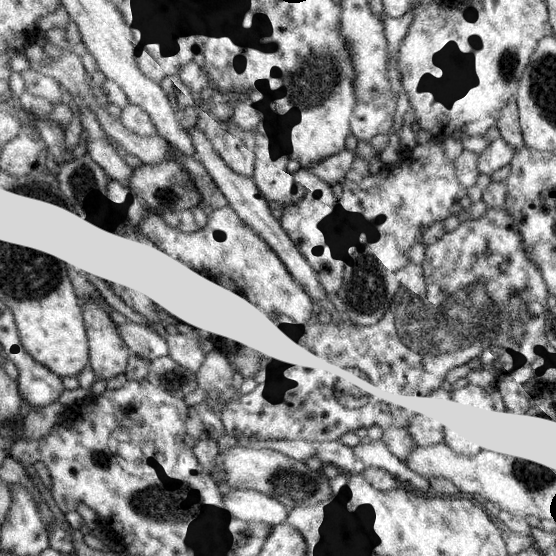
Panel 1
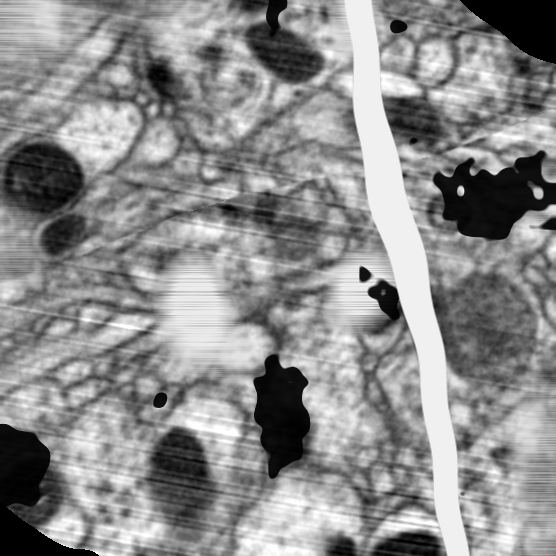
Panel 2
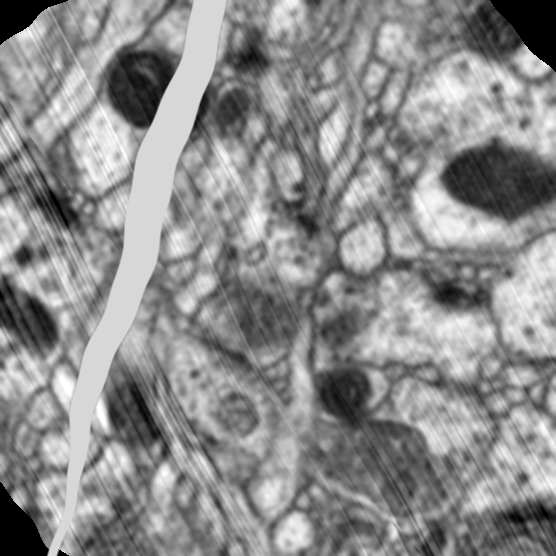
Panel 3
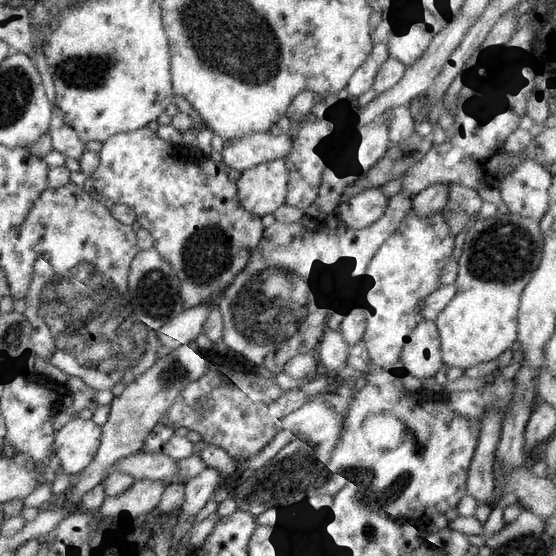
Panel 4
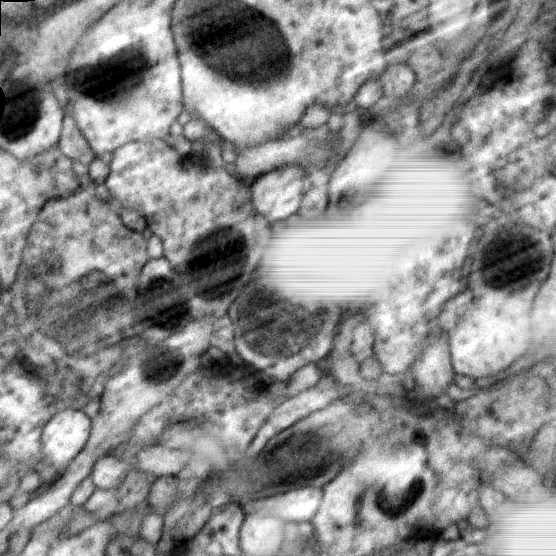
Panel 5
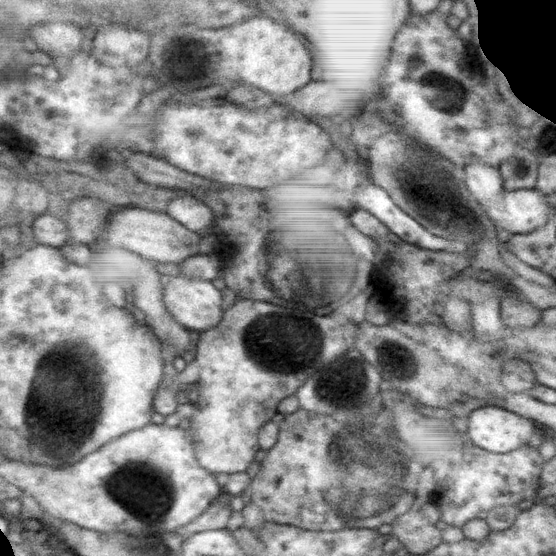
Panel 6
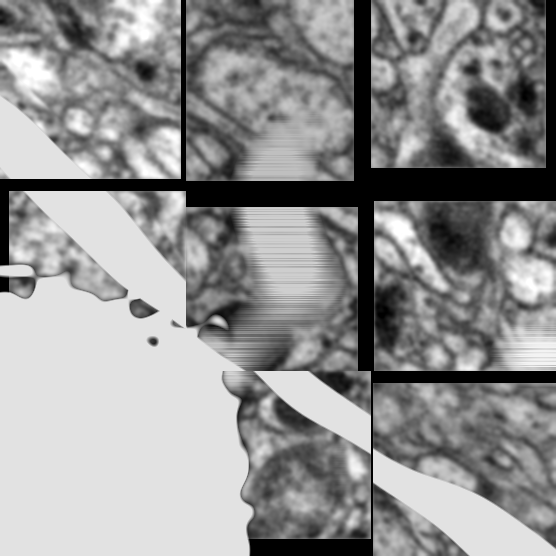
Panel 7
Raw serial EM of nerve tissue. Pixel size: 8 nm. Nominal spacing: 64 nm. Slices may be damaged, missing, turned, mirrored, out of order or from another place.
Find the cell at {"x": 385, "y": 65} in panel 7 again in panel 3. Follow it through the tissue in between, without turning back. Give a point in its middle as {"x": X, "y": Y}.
{"x": 113, "y": 213}

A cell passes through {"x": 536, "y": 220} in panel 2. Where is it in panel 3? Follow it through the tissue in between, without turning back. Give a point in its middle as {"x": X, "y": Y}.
{"x": 272, "y": 489}

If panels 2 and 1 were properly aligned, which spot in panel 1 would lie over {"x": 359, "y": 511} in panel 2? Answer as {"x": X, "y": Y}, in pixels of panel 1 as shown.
{"x": 495, "y": 115}

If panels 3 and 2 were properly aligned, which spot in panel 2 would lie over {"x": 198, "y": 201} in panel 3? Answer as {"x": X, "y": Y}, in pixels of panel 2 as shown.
{"x": 145, "y": 185}

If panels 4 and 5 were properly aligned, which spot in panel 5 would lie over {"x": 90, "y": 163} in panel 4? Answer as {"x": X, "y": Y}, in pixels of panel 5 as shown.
{"x": 101, "y": 172}

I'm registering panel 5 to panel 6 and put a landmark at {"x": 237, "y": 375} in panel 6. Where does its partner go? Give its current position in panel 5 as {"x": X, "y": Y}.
{"x": 199, "y": 208}

